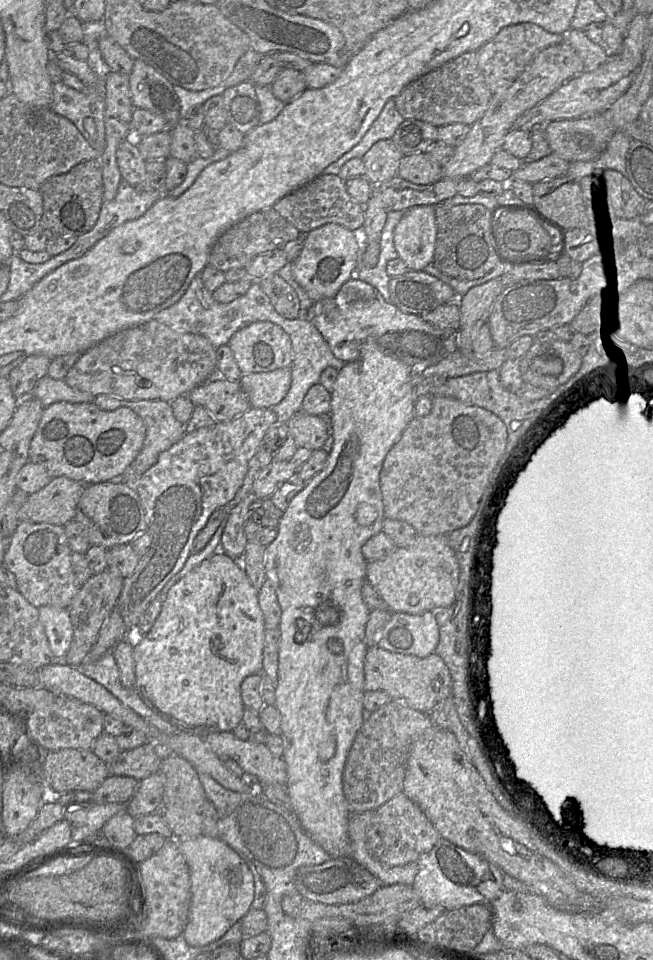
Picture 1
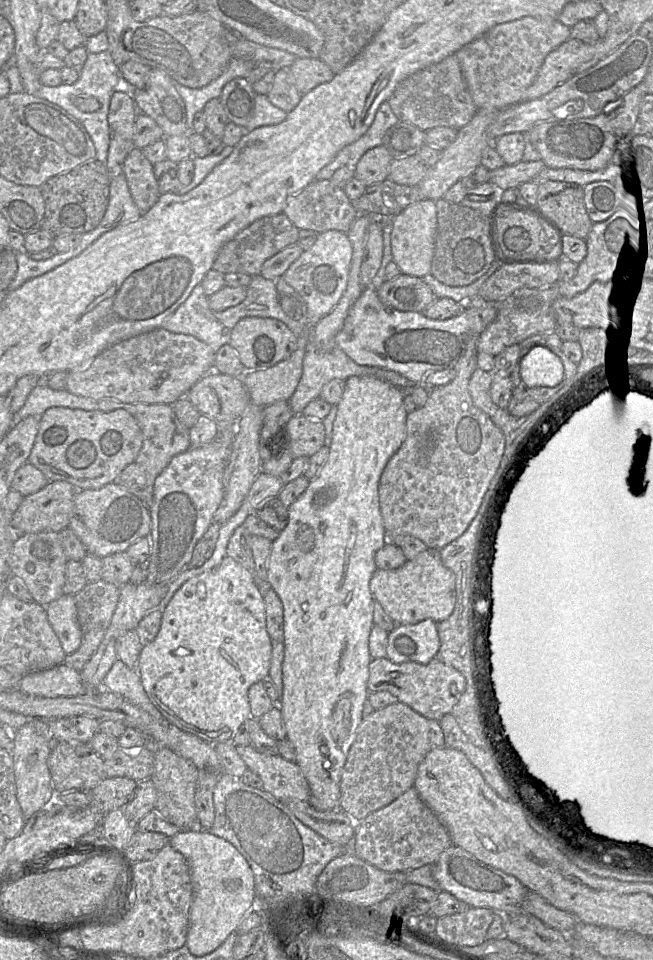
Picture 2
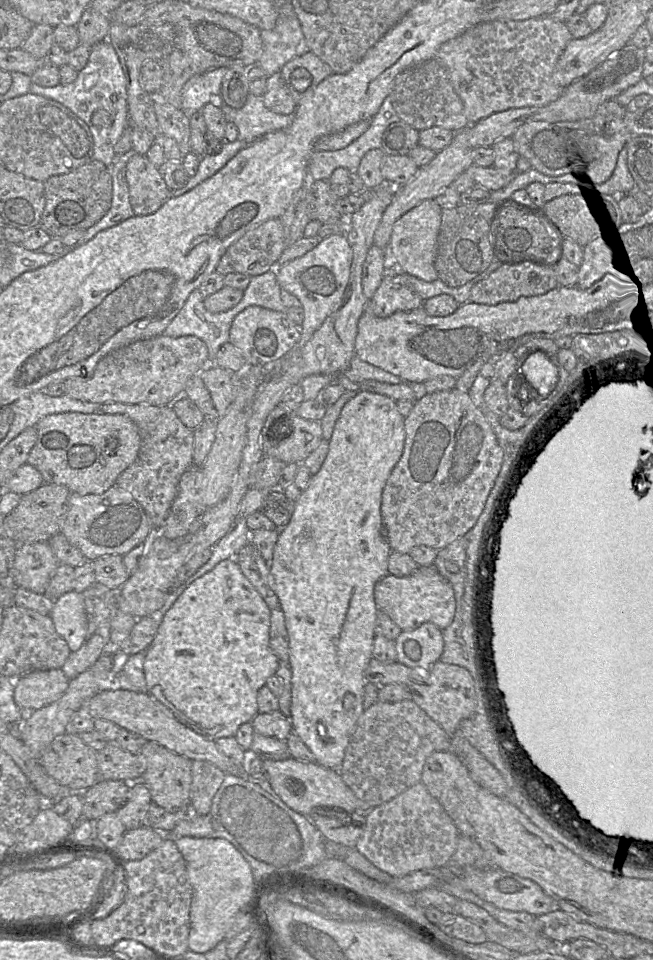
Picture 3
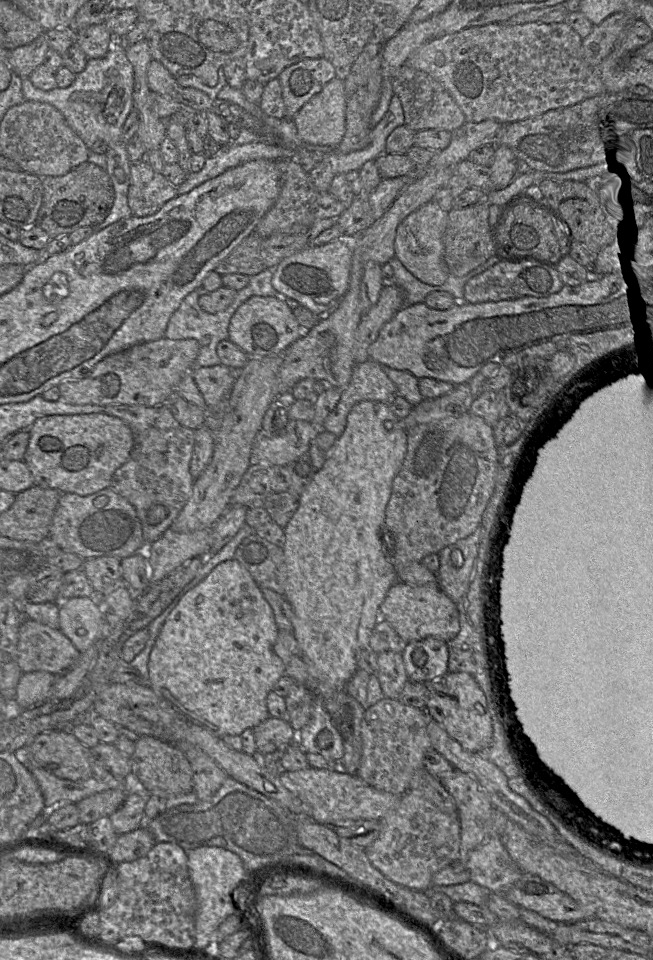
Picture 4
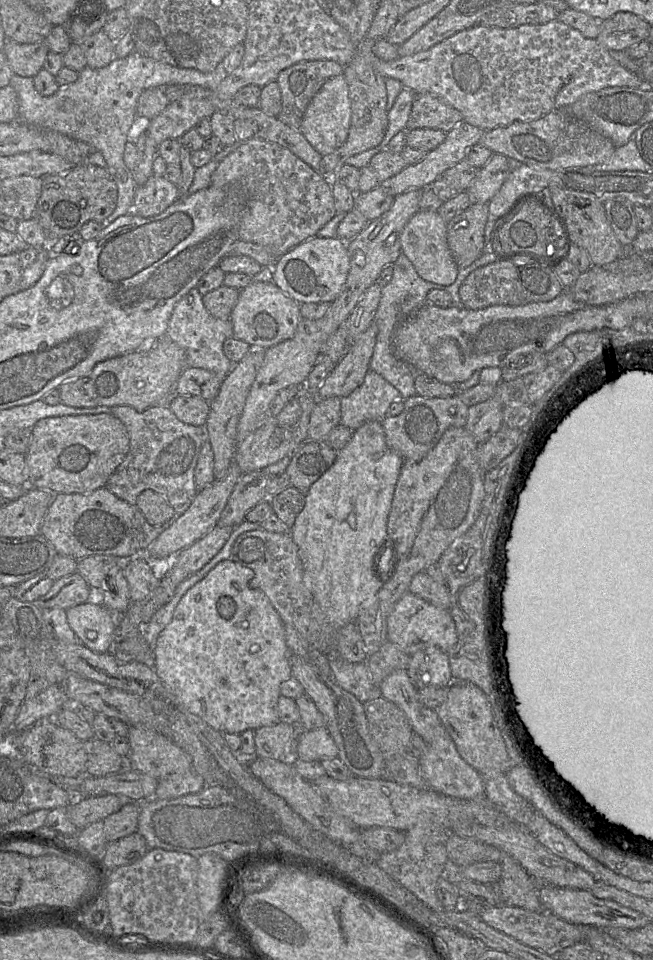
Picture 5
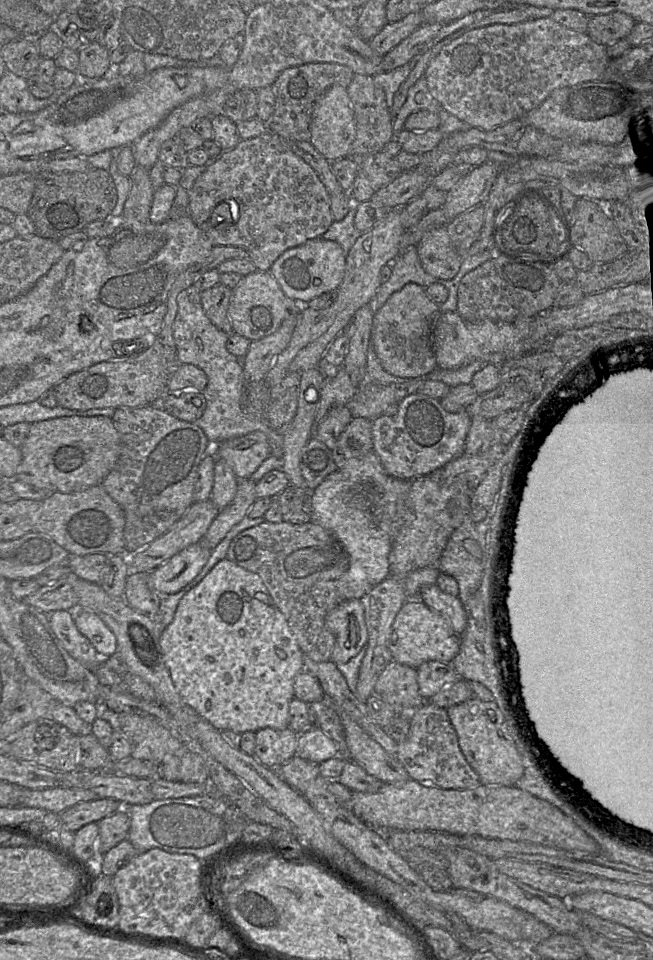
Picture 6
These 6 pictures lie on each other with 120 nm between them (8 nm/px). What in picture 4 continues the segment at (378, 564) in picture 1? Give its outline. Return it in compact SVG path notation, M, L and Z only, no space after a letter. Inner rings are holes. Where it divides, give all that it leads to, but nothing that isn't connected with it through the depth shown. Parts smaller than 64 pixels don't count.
M396 581L380 606L380 618L386 620L406 643L430 636L447 642L460 628L457 607L438 584L411 586Z

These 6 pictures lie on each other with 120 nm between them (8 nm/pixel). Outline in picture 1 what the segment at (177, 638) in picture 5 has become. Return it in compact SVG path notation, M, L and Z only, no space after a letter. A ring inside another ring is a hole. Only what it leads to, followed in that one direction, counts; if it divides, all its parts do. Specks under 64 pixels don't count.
M225 553L213 554L170 588L152 628L146 634L139 634L136 637L133 647L135 690L153 712L169 722L178 732L185 732L203 738L214 732L231 732L242 721L244 713L244 703L241 696L243 680L263 671L264 637L265 619L258 602L258 590L251 584L242 563L239 560L232 559Z

